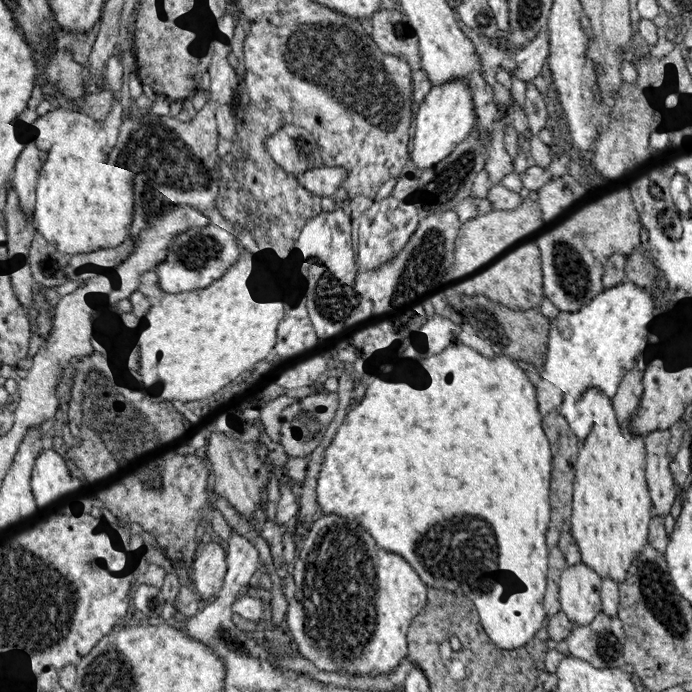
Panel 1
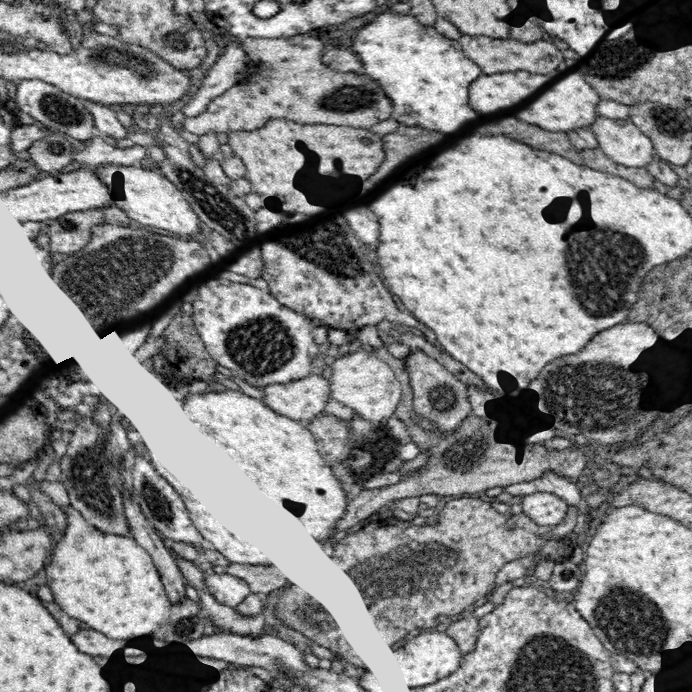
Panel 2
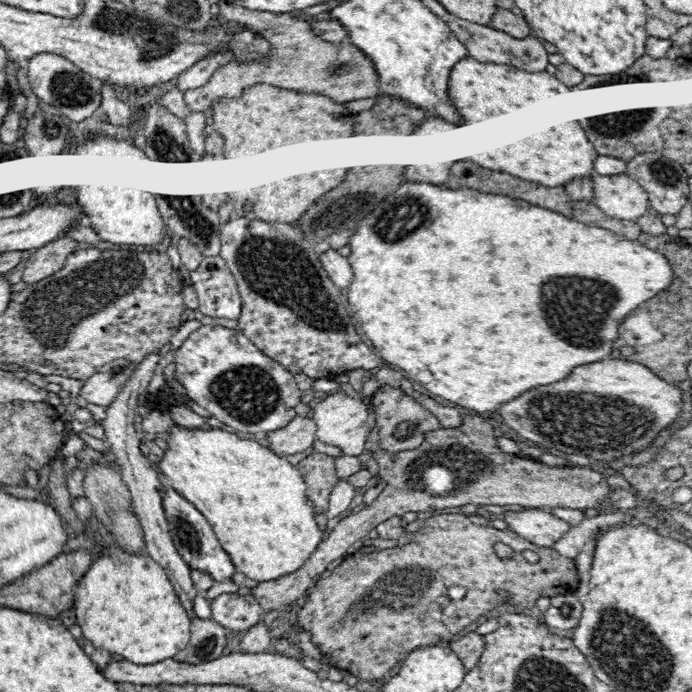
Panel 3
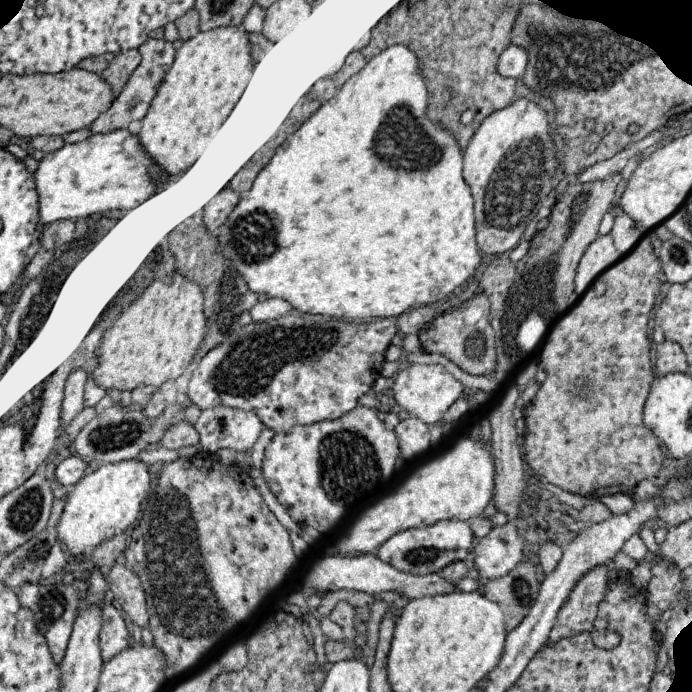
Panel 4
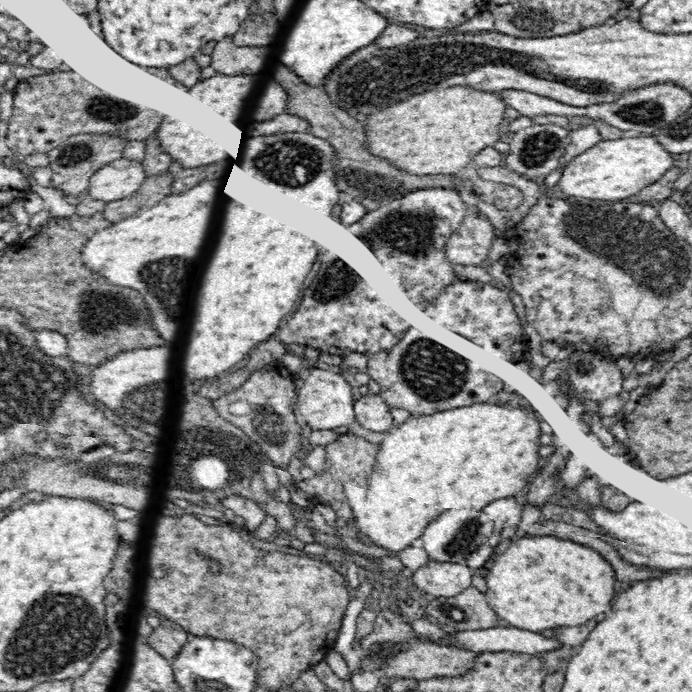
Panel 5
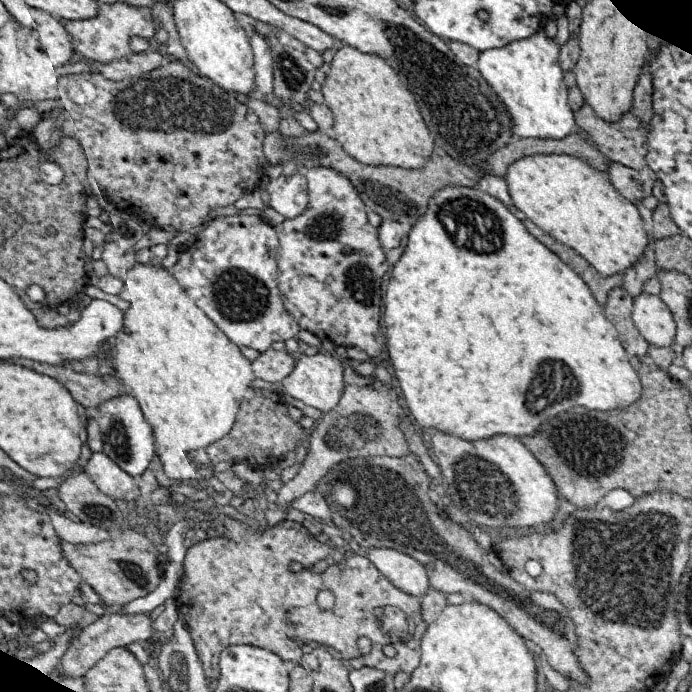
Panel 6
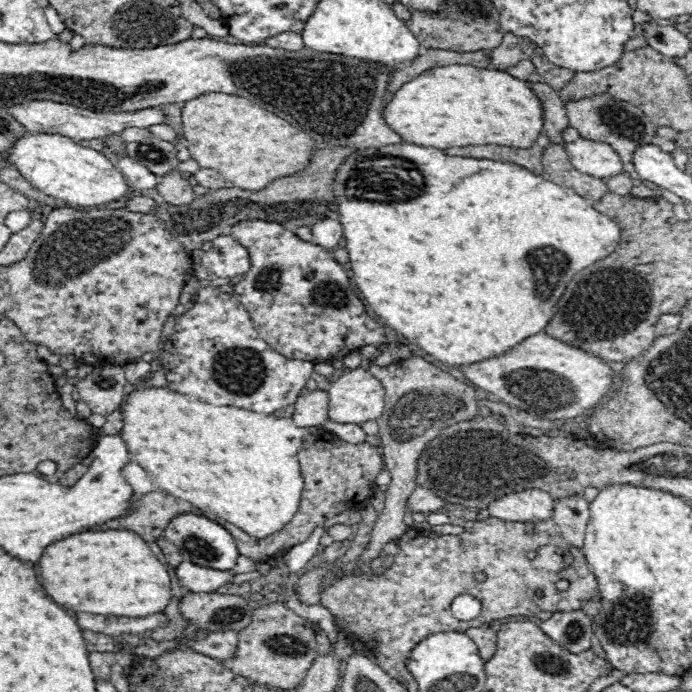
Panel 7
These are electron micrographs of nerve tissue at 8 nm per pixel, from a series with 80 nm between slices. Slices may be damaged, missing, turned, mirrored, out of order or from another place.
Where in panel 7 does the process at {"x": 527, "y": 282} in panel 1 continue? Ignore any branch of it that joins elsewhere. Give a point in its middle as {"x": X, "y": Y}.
{"x": 250, "y": 147}

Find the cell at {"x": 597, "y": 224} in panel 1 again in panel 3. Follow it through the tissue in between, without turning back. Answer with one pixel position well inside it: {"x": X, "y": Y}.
{"x": 299, "y": 61}

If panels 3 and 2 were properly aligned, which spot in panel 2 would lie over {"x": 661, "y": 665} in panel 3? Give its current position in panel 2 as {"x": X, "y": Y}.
{"x": 661, "y": 630}

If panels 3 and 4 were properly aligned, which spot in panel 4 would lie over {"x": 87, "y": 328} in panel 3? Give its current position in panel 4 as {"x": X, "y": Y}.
{"x": 230, "y": 583}

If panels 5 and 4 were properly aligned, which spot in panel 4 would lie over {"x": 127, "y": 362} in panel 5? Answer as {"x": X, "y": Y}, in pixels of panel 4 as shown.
{"x": 491, "y": 137}

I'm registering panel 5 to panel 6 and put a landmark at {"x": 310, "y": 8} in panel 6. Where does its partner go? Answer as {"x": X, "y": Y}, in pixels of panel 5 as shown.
{"x": 558, "y": 87}

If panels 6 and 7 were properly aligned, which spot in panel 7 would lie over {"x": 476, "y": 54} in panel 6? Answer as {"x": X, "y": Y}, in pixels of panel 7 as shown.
{"x": 303, "y": 39}

